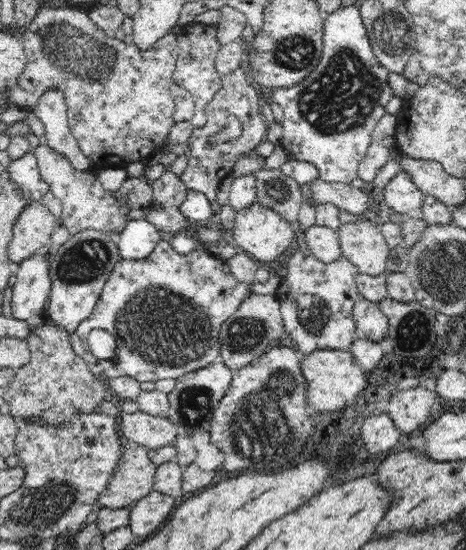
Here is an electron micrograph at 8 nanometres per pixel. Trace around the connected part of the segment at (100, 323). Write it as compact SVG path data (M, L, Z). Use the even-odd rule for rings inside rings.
M161 240L145 259L121 260L117 263L91 315L71 333L70 340L75 353L104 381L125 375L134 377L140 383L176 380L186 373L200 370L220 360L222 323L237 311L245 298L255 294L252 286L251 283L239 281L229 271L225 261L213 256L207 246L197 246L190 254L179 255L173 250L171 242ZM93 329L108 331L115 338L117 359L99 359L93 355L88 344L89 333Z

